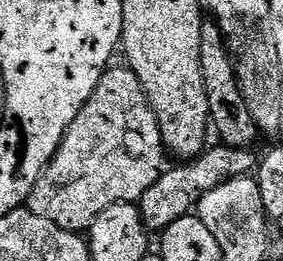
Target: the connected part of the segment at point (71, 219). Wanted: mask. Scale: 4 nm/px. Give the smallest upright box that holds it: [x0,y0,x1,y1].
[27,65,166,232]

